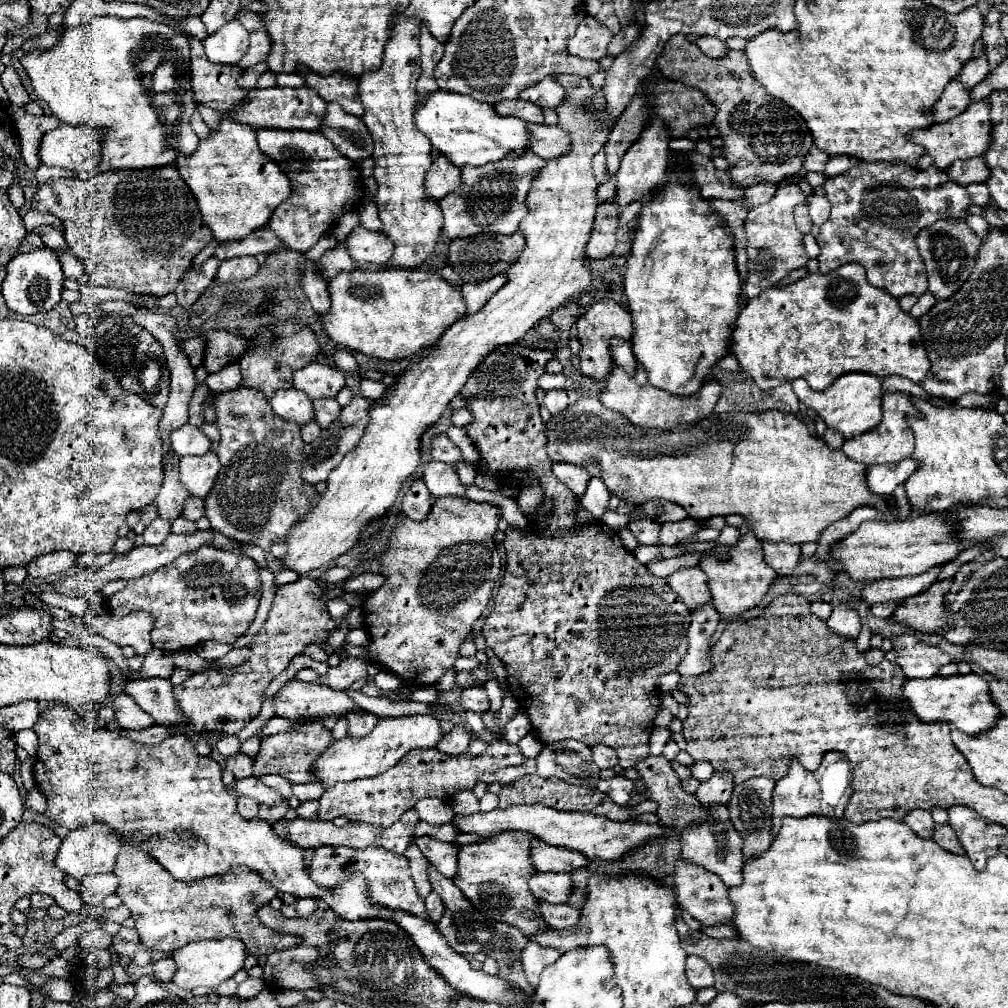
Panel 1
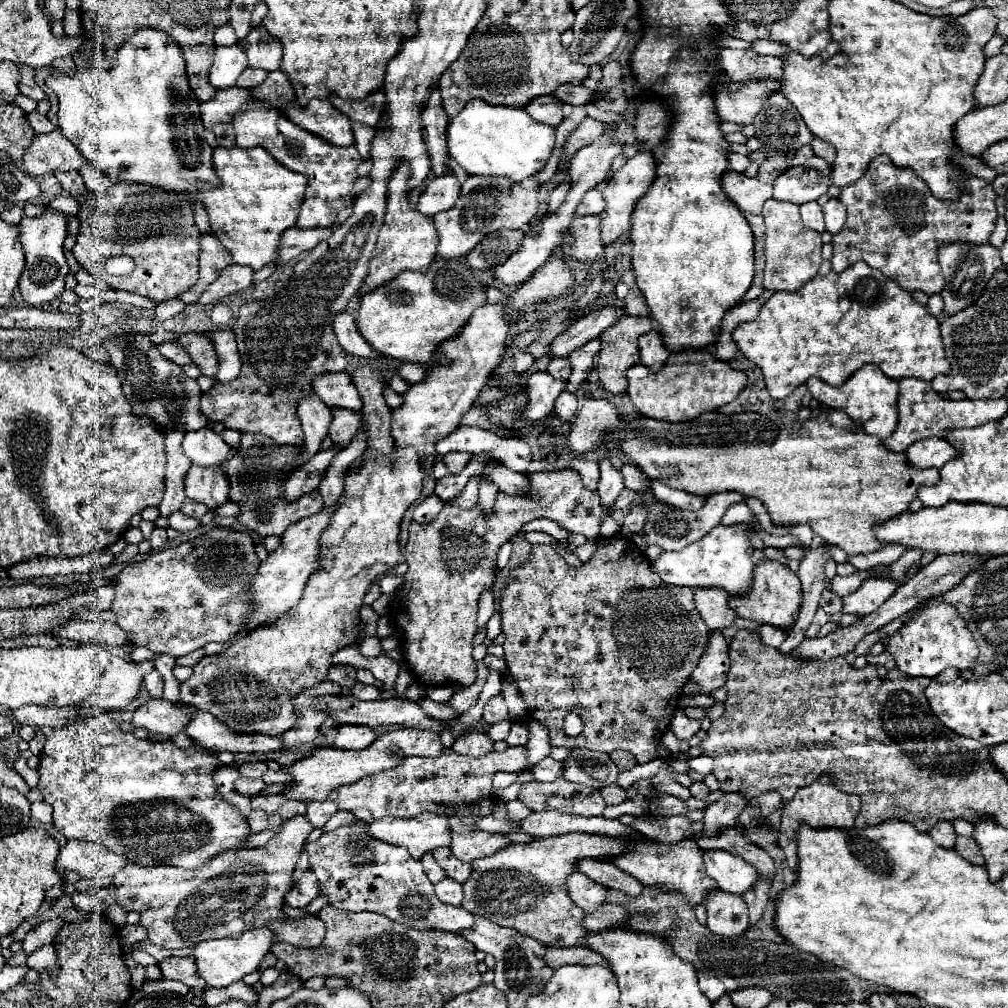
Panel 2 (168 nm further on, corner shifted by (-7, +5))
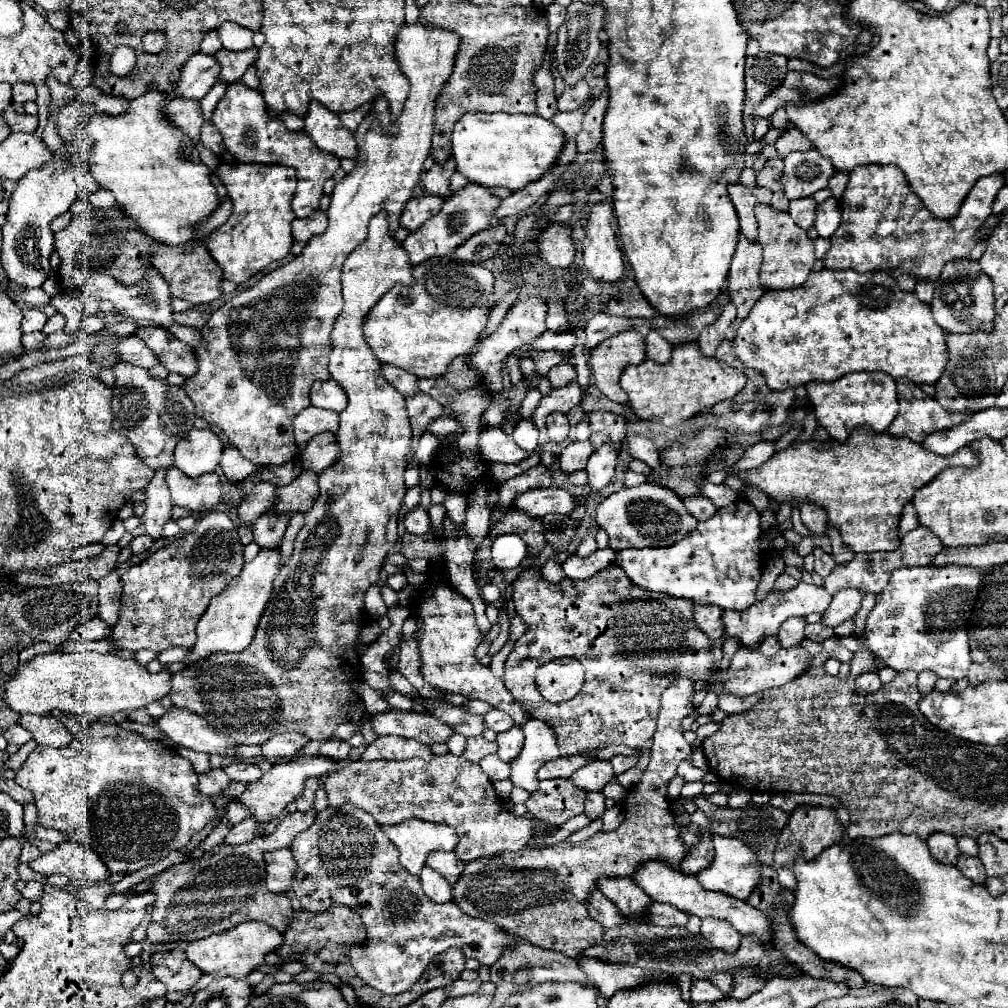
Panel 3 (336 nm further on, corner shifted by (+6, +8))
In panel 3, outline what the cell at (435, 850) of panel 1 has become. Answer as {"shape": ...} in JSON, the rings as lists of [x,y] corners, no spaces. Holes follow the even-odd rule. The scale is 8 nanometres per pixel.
{"shape":[[[431,852],[427,866],[441,872],[451,886],[463,876],[463,870],[465,870],[465,862],[459,860],[453,852]]]}

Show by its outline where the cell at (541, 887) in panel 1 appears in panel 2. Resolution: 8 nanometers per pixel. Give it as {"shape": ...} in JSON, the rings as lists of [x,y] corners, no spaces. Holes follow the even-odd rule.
{"shape":[[[572,873],[566,879],[568,897],[584,911],[596,911],[606,901],[604,887],[582,873]]]}

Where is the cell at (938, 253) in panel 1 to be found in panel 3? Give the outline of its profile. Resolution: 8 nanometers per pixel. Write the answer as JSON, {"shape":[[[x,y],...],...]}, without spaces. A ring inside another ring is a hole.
{"shape":[[[953,260],[949,262],[939,280],[935,282],[935,294],[931,300],[931,310],[935,322],[945,330],[945,332],[977,332],[993,330],[993,320],[995,320],[995,308],[993,308],[993,284],[989,276],[977,268],[977,262],[971,260]]]}

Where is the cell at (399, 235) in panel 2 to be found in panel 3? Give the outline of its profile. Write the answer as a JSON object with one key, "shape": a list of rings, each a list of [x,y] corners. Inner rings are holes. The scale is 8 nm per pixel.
{"shape":[[[379,212],[371,220],[367,240],[347,256],[341,272],[345,306],[333,328],[333,350],[329,358],[329,372],[349,398],[347,408],[341,412],[341,426],[337,432],[341,454],[331,468],[319,474],[319,498],[305,514],[303,526],[295,538],[293,556],[277,574],[281,584],[285,584],[285,580],[293,580],[293,584],[301,584],[305,592],[273,592],[257,626],[253,644],[245,652],[213,656],[213,660],[207,660],[205,664],[193,664],[193,668],[183,668],[181,672],[173,674],[173,690],[169,694],[173,704],[203,716],[217,730],[229,732],[229,736],[233,736],[233,740],[239,744],[263,744],[275,734],[283,734],[287,730],[305,732],[311,736],[311,740],[331,740],[335,738],[335,726],[349,722],[349,706],[363,698],[357,688],[361,682],[361,620],[369,618],[363,596],[367,588],[379,580],[381,564],[387,552],[399,540],[397,520],[403,496],[407,492],[403,482],[405,456],[411,446],[411,426],[405,410],[405,398],[383,378],[381,362],[367,346],[363,336],[363,318],[371,312],[377,300],[381,300],[381,296],[395,284],[415,284],[409,268],[409,256],[393,240],[393,236],[389,236],[387,218],[383,218],[383,214],[385,212]],[[231,678],[237,678],[237,688],[225,688]]]}

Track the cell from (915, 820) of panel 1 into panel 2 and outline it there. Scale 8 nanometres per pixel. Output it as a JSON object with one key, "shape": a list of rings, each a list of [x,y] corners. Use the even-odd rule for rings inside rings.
{"shape":[[[938,821],[930,831],[928,835],[940,845],[940,847],[954,847],[954,839],[956,839],[956,833],[954,833],[954,827],[950,821]]]}

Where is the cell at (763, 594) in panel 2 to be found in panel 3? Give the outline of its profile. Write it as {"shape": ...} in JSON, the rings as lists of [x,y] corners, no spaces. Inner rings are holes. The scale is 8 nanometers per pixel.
{"shape":[[[801,582],[795,590],[785,592],[785,594],[777,594],[777,592],[769,592],[767,598],[763,602],[755,602],[749,610],[745,612],[723,612],[723,626],[725,626],[725,636],[739,640],[741,646],[745,648],[759,648],[759,644],[767,638],[767,636],[775,636],[777,628],[791,616],[807,616],[811,612],[825,612],[827,606],[831,604],[831,594],[823,588],[823,586],[815,586],[815,584],[805,584]]]}

